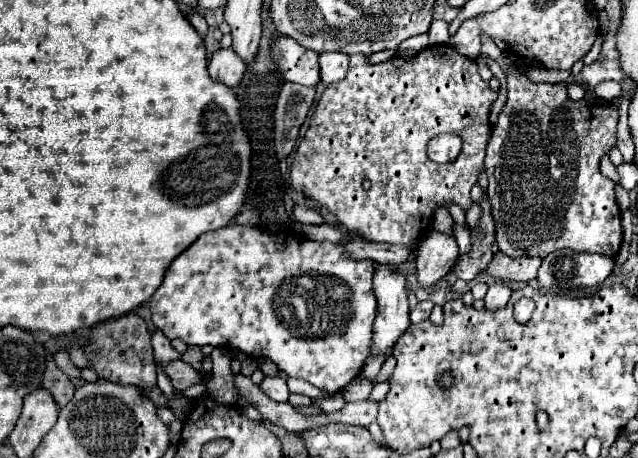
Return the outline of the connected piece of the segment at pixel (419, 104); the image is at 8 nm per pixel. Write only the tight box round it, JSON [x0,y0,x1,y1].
[291,45,499,245]

